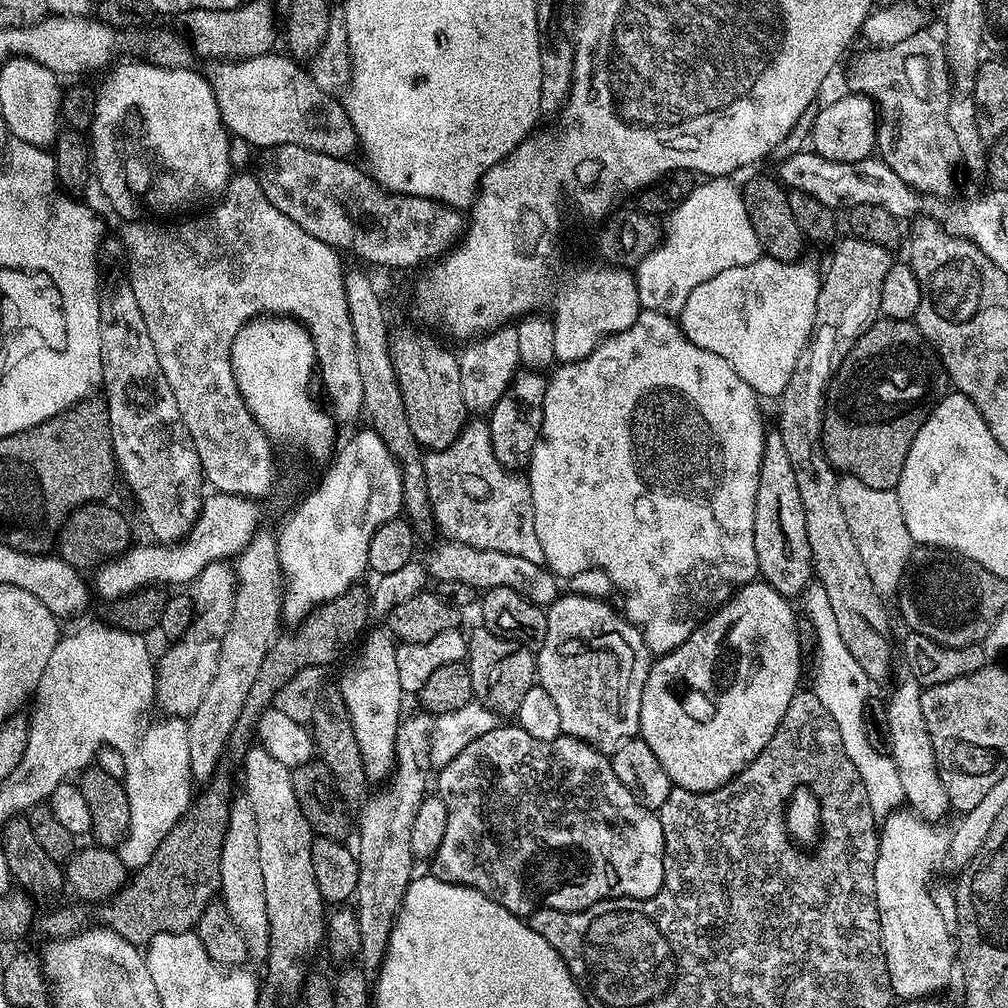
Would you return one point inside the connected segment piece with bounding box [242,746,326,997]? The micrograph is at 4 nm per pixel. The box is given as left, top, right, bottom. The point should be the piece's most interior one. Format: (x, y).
(296, 911)

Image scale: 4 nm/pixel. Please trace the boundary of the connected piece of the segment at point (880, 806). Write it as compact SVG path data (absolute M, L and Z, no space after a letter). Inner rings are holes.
M818 582L809 583L806 589L808 608L806 615L814 622L814 630L818 630L818 654L816 655L816 674L814 691L818 702L826 706L828 716L836 724L838 734L842 734L842 746L846 750L846 758L854 762L854 770L858 770L858 778L862 778L862 786L866 786L866 794L870 798L870 810L878 818L889 812L897 811L905 803L902 782L898 778L898 766L894 766L888 752L879 752L870 746L870 738L866 738L864 729L864 706L870 699L868 687L870 681L866 670L858 666L858 658L850 654L850 646L842 642L842 634L838 630L838 621L834 618L834 609L830 607L830 598L826 598L826 590Z

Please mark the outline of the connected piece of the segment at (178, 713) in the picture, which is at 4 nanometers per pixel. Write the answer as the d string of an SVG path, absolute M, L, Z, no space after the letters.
M227 559L215 560L196 575L194 589L196 616L190 622L190 630L182 638L169 643L168 649L155 661L155 703L172 718L187 718L198 710L198 702L206 695L214 670L218 670L218 654L222 650L222 638L230 630L230 618L234 614L236 574Z

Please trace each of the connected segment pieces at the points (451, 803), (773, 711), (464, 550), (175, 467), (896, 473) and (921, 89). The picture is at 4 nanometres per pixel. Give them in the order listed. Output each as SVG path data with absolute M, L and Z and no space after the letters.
M497 726L490 730L490 734L482 734L482 738L474 738L458 758L443 765L439 769L440 777L435 777L434 788L440 800L446 806L448 817L446 818L446 834L442 834L442 842L438 850L432 855L430 861L431 875L451 884L461 884L467 888L478 890L486 894L498 906L506 906L515 916L524 918L537 906L562 910L563 912L577 912L594 906L599 900L613 900L619 896L645 900L664 885L664 865L666 863L666 838L662 834L662 822L659 815L653 809L642 806L622 782L618 782L618 774L614 774L611 759L605 753L592 748L586 742L582 742L573 736L560 735L553 740L539 740L530 738L526 730L518 726L504 728Z
M763 582L744 584L721 608L717 608L708 619L701 622L694 630L694 634L690 634L690 638L686 638L686 642L682 642L682 646L678 646L673 652L663 653L657 659L660 661L657 664L655 661L649 667L648 677L642 690L639 739L644 740L646 746L650 746L650 750L654 750L658 762L662 762L662 770L666 770L666 774L675 787L685 788L691 792L718 790L726 782L734 779L754 757L762 754L766 742L770 742L774 730L778 730L778 722L782 722L782 714L786 714L786 706L790 706L794 694L801 687L800 680L802 681L798 630L796 629L798 612L797 609L792 609L792 604L793 601L789 597L778 594L778 590L774 590L774 586Z
M445 539L443 543L437 548L430 549L428 557L423 557L422 560L424 571L433 581L457 580L466 582L471 588L477 590L489 588L518 590L522 598L541 606L555 602L558 595L556 589L558 580L544 564L530 562L530 558L518 558L518 554L502 554L502 550L478 550L457 540Z
M131 287L103 289L100 333L102 396L106 401L112 454L119 475L134 492L140 512L157 541L171 543L185 539L202 509L200 487L206 484L204 471L198 450L188 439L180 420L174 390L170 390L170 382L162 374L158 354L154 354L154 342L150 342L142 310L138 310Z
M878 318L869 328L867 328L858 338L858 342L846 354L842 366L836 371L835 376L830 381L830 394L824 397L824 421L822 430L824 431L824 453L837 473L847 474L854 478L862 478L866 486L874 486L878 490L894 490L902 478L902 466L906 466L906 454L910 454L910 446L922 426L926 422L928 413L932 407L938 403L942 397L949 391L950 381L948 373L944 371L944 363L941 362L936 354L935 348L928 343L927 338L917 330L912 320L889 320L887 318Z
M921 30L913 34L910 38L906 38L902 42L898 42L889 48L873 48L869 47L868 52L864 52L861 56L856 56L852 60L852 65L848 68L848 88L847 91L852 94L868 96L872 99L872 103L878 109L878 119L876 122L876 147L879 159L886 162L886 166L890 166L890 170L894 170L894 174L898 174L898 178L902 178L902 182L906 182L917 192L935 196L937 198L951 197L952 187L956 184L956 168L961 167L960 151L958 150L958 141L954 138L954 130L950 130L950 118L948 117L948 107L950 106L950 98L954 91L953 81L950 79L950 69L948 67L948 58L944 50L944 46L939 35L931 36L928 30Z

